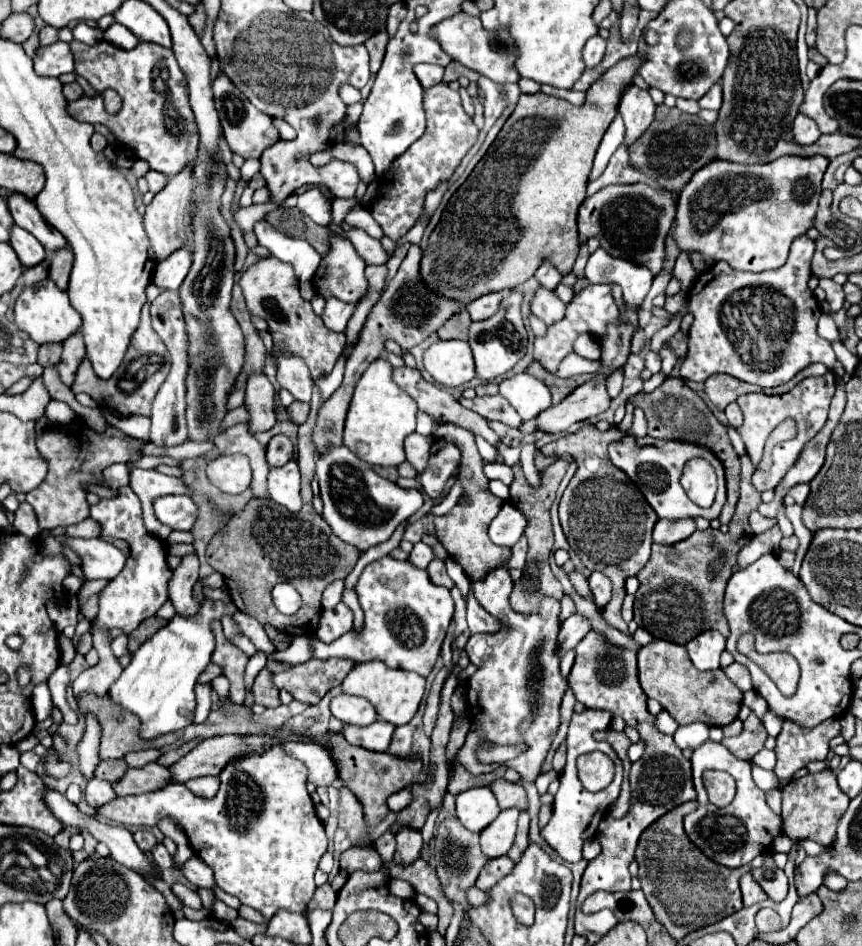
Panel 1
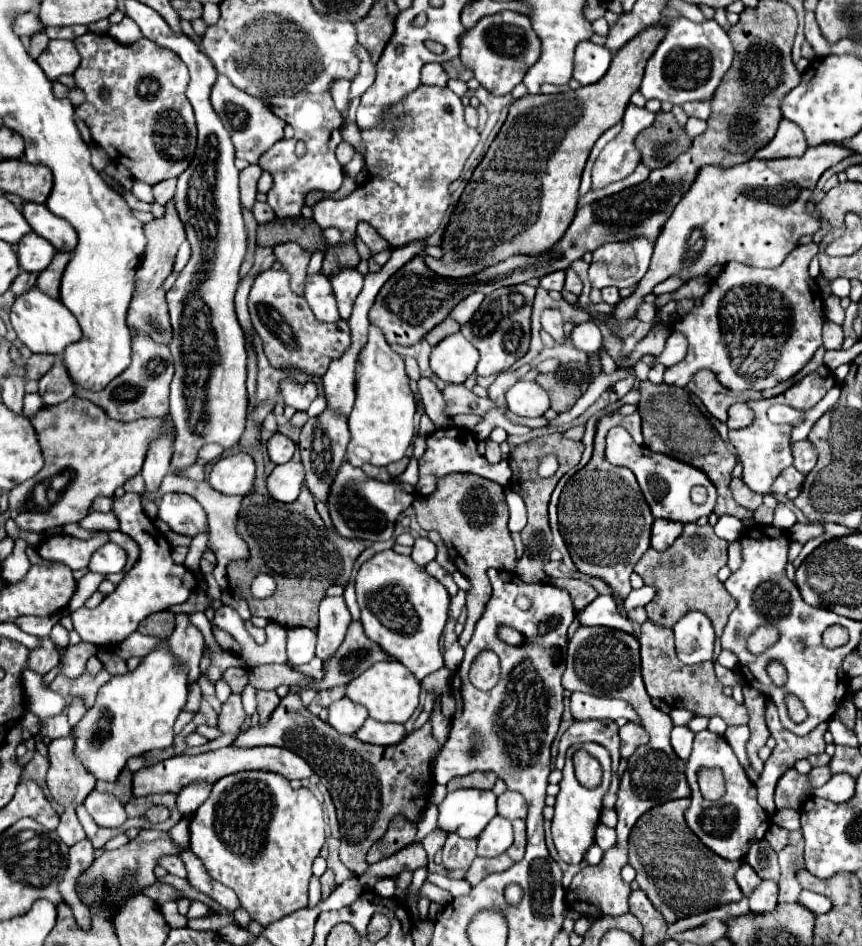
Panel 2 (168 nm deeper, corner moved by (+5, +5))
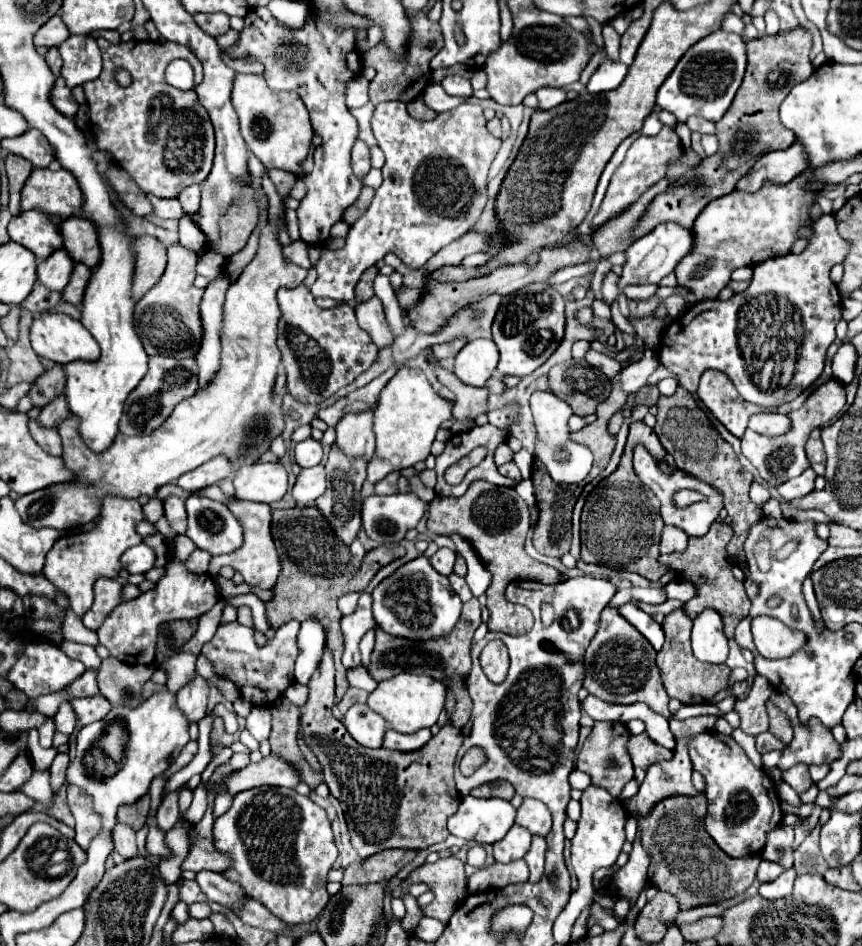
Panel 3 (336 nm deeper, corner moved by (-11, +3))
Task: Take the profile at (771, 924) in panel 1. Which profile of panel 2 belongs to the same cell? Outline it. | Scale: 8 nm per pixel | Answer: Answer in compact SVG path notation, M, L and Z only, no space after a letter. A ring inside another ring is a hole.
M762 882L754 892L752 896L748 898L750 900L750 910L754 914L766 914L766 912L772 912L776 908L776 896L778 896L778 886L774 882Z

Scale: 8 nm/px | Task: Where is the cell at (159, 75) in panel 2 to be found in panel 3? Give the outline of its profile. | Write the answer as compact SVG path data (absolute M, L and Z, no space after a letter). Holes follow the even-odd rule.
M98 38L98 46L104 60L102 74L82 86L98 150L110 152L114 162L122 166L146 194L154 194L158 198L176 198L184 188L202 184L214 160L212 122L194 90L184 92L164 80L164 70L170 60L184 58L194 68L194 84L200 84L200 60L186 46L174 42L130 40L112 44ZM118 66L132 74L132 84L128 88L122 88L114 80L114 70Z

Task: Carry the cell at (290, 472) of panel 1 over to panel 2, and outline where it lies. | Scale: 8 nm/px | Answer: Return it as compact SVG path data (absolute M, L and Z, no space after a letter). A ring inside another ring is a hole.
M286 462L278 464L272 474L266 478L266 486L272 498L278 502L294 502L300 494L304 482L304 468L300 462Z

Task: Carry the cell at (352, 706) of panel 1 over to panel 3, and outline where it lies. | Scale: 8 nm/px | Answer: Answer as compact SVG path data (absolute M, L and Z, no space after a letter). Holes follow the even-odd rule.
M354 704L342 718L350 736L366 748L382 748L386 734L386 720L370 710L366 704Z

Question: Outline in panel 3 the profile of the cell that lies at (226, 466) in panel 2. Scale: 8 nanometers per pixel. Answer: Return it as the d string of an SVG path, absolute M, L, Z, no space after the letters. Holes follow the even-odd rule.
M258 462L242 466L234 478L236 498L272 504L284 498L288 490L288 474L280 462Z

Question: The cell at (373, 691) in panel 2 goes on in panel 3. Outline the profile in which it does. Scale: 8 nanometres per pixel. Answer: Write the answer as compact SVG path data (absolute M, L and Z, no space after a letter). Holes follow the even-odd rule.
M398 674L390 680L384 680L378 684L378 688L368 696L368 706L378 712L392 730L402 734L418 732L420 728L430 728L436 724L440 712L444 710L446 702L446 686L438 680L432 680L430 676L418 676L418 674Z

